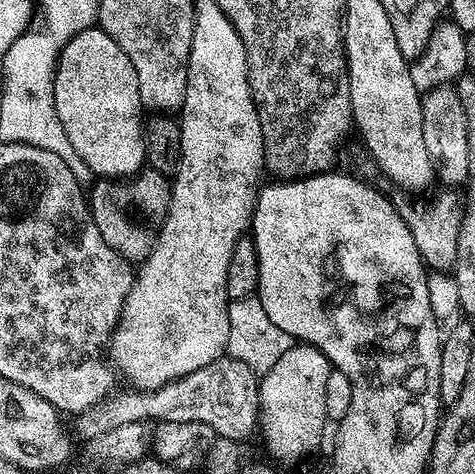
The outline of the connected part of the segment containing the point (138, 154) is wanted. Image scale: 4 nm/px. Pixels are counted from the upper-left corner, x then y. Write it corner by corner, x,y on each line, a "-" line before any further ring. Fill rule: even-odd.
99,27
75,35
75,39
63,47
55,71
55,111
59,111
59,123
63,123
63,131
67,131
71,147
75,147
75,155
79,155
98,178
124,179
141,172
145,165
145,135
139,79
119,43

